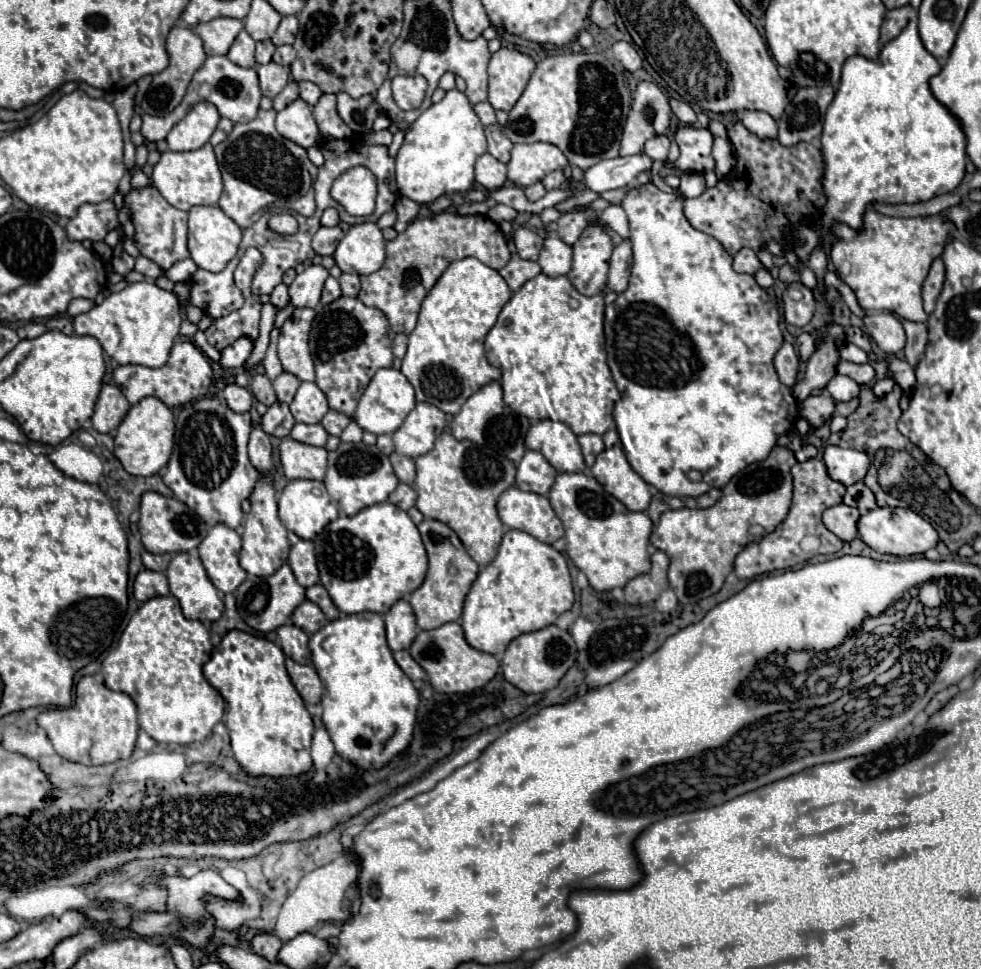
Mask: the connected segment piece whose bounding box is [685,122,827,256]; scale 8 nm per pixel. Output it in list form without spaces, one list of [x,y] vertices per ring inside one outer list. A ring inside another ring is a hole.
[[[741,122],[729,126],[727,134],[733,144],[735,164],[743,164],[743,172],[735,178],[721,180],[697,198],[687,198],[687,220],[697,230],[717,238],[731,256],[741,248],[759,252],[771,240],[777,240],[783,248],[793,248],[791,230],[797,224],[809,226],[811,218],[817,218],[827,202],[821,190],[821,152],[807,142],[787,148],[777,138],[759,138]]]

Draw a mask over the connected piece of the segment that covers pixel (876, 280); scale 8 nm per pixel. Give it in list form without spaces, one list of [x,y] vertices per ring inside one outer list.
[[[867,210],[863,232],[855,232],[845,224],[833,226],[837,244],[831,246],[829,258],[839,278],[855,292],[861,308],[893,310],[907,320],[925,322],[927,314],[923,310],[921,284],[927,278],[931,262],[939,258],[953,240],[953,230],[955,224],[939,214],[905,220]]]

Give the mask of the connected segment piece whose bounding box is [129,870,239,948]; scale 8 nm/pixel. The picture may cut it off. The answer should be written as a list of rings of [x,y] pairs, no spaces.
[[[201,870],[199,874],[195,874],[193,878],[181,878],[181,876],[165,876],[165,882],[161,880],[161,884],[169,890],[169,902],[167,902],[167,910],[165,912],[143,912],[143,914],[133,914],[133,922],[131,922],[131,930],[139,932],[141,936],[165,936],[165,938],[185,938],[187,942],[191,942],[193,946],[205,946],[207,940],[211,938],[215,926],[213,926],[213,918],[207,914],[205,906],[203,906],[203,896],[205,894],[215,894],[221,898],[237,898],[237,890],[233,886],[229,886],[215,870]]]

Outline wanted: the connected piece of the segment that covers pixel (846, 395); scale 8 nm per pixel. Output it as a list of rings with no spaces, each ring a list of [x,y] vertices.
[[[841,374],[833,376],[833,380],[827,384],[827,392],[837,402],[849,402],[849,400],[857,398],[859,390],[861,390],[861,386],[855,380],[851,380],[849,376],[841,376]]]

